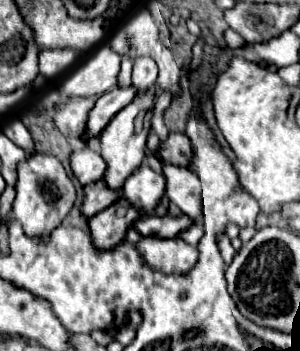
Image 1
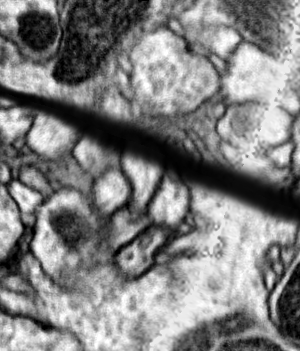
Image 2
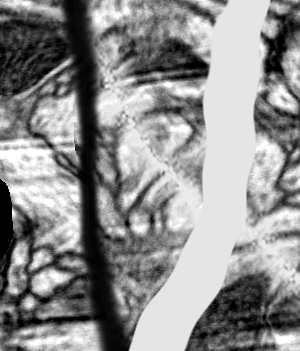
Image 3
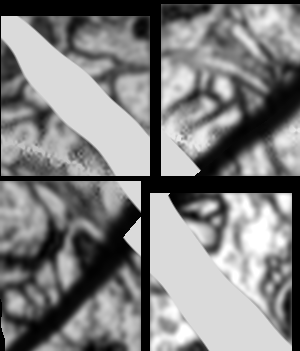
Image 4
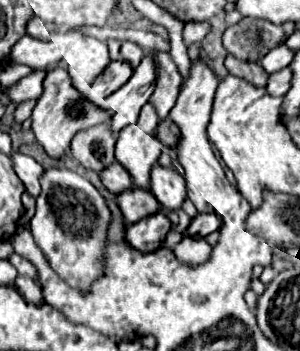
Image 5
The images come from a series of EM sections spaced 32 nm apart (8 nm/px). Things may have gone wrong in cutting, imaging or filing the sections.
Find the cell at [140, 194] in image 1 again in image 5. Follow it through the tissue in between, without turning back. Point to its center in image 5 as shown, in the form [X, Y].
[170, 188]

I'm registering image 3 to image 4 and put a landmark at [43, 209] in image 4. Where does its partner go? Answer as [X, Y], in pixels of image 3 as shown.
[288, 85]

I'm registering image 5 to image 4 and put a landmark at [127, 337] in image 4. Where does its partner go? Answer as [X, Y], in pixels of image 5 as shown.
[155, 326]

